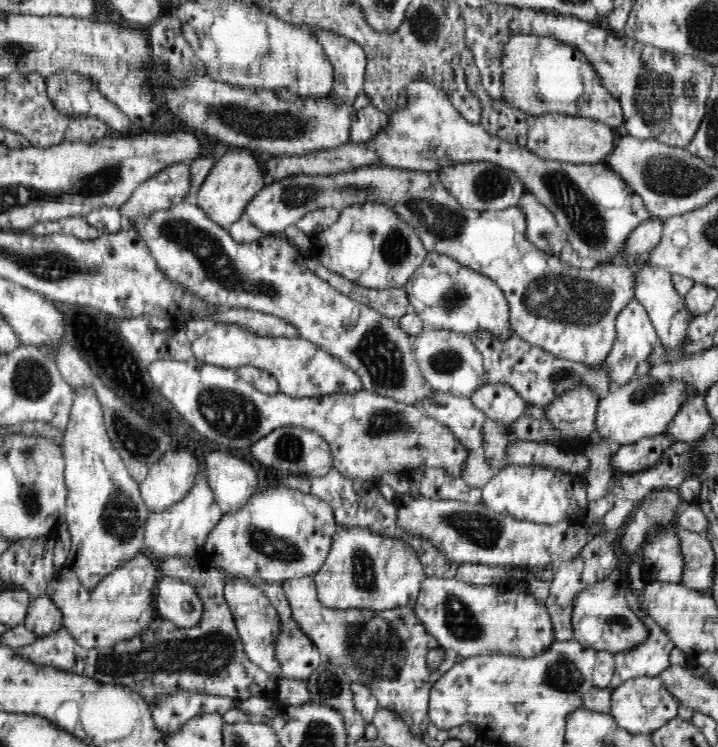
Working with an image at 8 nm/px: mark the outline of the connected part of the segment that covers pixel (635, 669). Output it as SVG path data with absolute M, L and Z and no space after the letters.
M631 587L628 589L627 602L628 607L634 612L634 615L642 621L642 625L646 625L650 636L642 644L635 645L634 648L628 649L626 652L614 653L615 670L614 676L610 684L610 690L624 684L628 680L638 679L641 677L659 677L659 674L666 671L671 666L669 661L670 652L675 648L670 638L660 629L660 626L650 617L647 611L641 610L639 607L638 596L643 594L644 589L637 592Z

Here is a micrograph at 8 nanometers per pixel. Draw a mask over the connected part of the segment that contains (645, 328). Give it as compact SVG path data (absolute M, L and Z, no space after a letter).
M634 298L617 314L615 320L616 340L606 359L607 378L610 388L621 387L636 376L636 366L654 350L658 343L657 329L654 328L644 305Z

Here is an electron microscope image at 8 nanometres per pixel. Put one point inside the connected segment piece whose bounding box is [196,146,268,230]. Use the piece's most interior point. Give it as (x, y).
(233, 183)

